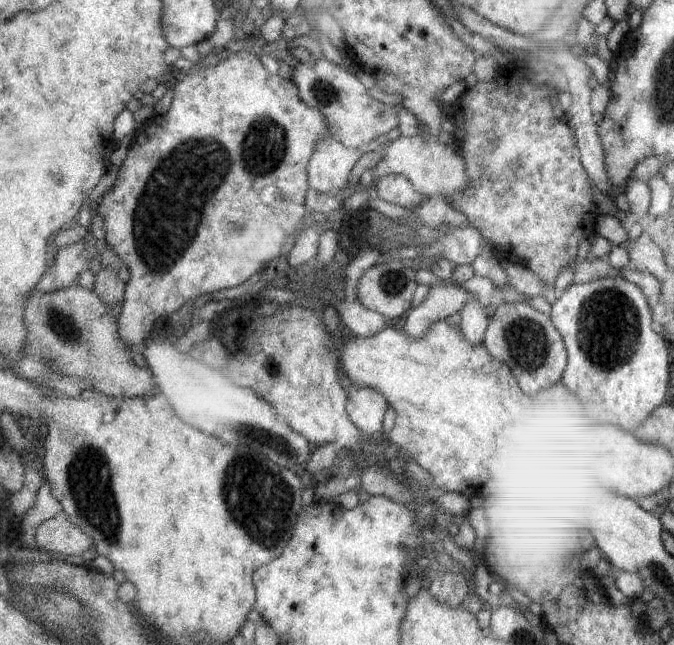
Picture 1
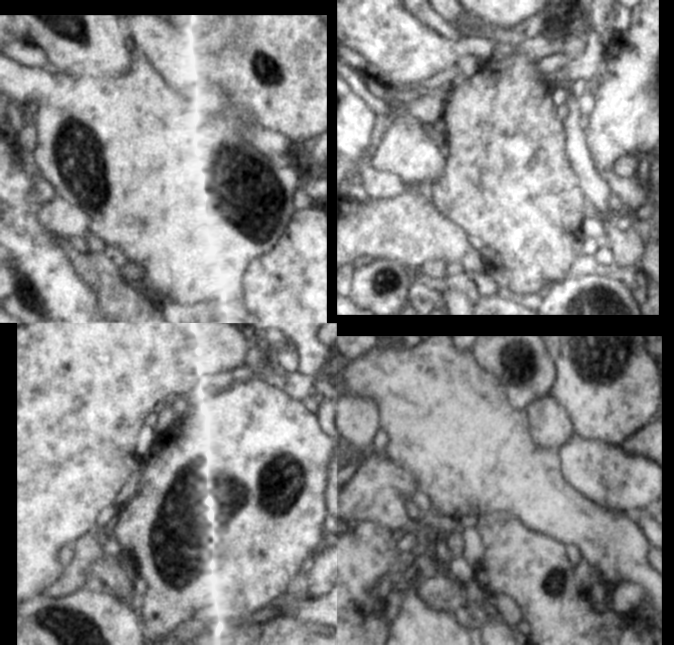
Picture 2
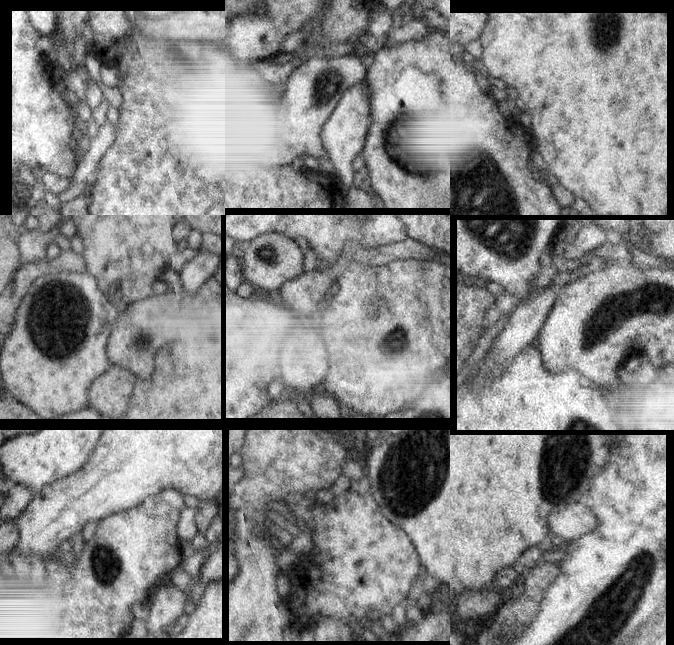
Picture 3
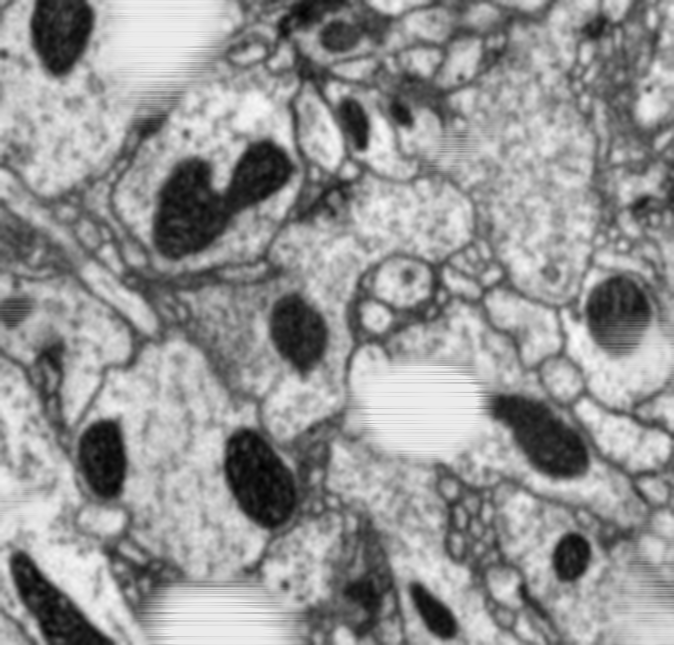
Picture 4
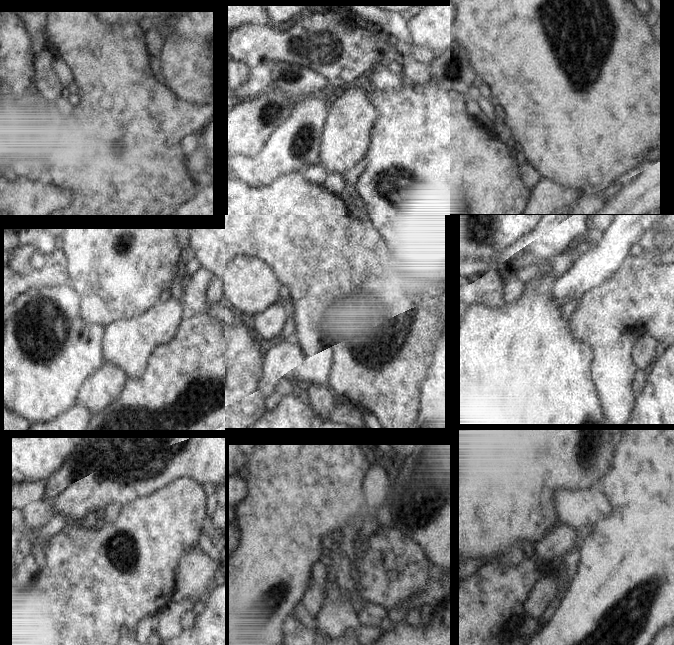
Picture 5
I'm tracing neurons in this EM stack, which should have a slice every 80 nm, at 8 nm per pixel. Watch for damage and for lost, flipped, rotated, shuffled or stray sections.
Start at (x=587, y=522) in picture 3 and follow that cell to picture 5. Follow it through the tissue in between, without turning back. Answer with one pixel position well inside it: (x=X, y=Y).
(x=578, y=508)

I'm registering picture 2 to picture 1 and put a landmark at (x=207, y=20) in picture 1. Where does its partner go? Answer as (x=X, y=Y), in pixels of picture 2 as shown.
(x=224, y=350)

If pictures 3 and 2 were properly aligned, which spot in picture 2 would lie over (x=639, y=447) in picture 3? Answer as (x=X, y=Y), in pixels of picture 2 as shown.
(x=10, y=138)

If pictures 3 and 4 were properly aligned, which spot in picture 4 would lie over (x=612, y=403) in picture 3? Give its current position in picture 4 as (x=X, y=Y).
(x=65, y=410)

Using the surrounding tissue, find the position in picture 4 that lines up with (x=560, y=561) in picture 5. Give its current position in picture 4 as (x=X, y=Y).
(x=135, y=568)

